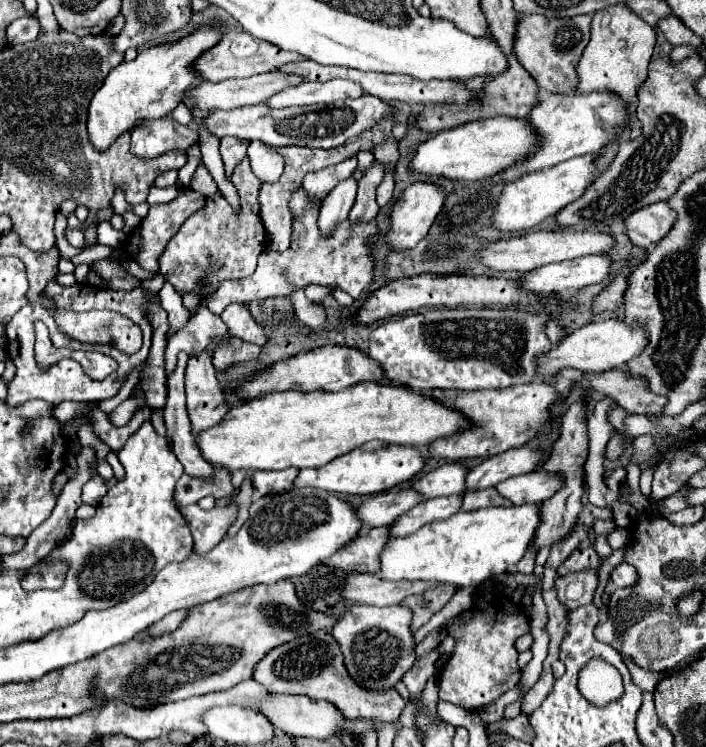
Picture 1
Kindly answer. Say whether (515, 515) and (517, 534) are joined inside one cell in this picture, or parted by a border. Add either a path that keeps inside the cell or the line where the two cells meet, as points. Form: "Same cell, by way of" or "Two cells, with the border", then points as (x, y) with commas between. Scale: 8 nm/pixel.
Same cell, by way of (518, 524)

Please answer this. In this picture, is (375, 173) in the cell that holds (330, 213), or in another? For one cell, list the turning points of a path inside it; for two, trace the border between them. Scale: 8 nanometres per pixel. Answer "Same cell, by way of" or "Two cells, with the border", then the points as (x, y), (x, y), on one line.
Two cells, with the border (347, 220), (349, 212), (352, 210), (352, 207), (354, 206), (358, 185), (359, 182), (362, 180), (363, 174)

